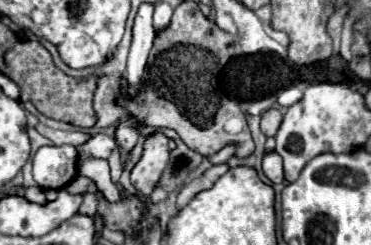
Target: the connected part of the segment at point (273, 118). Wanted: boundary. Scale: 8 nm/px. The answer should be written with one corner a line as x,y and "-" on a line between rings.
269,109
267,113
261,115
261,131
267,137
273,137
277,133
281,121
283,121
283,113
279,109

